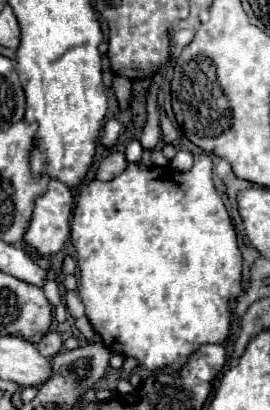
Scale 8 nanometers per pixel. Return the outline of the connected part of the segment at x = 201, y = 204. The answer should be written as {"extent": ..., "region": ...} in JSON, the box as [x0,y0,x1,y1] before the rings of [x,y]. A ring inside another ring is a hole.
{"extent":[72,154,242,370],"region":[[[208,154],[195,155],[194,165],[186,174],[180,174],[180,172],[172,170],[170,166],[154,168],[154,170],[148,170],[148,168],[138,170],[136,164],[128,164],[128,168],[110,182],[92,180],[88,186],[82,188],[78,202],[76,202],[76,210],[74,210],[74,218],[72,218],[72,244],[78,252],[78,266],[80,266],[80,274],[82,274],[80,298],[86,306],[86,316],[110,352],[138,358],[138,362],[144,370],[158,370],[164,366],[174,366],[174,370],[180,370],[186,364],[188,356],[198,346],[208,344],[208,342],[222,344],[226,340],[226,336],[230,332],[228,300],[232,296],[242,294],[242,286],[240,286],[242,256],[240,256],[240,250],[236,244],[236,232],[234,232],[232,220],[212,184],[212,160]]]}

